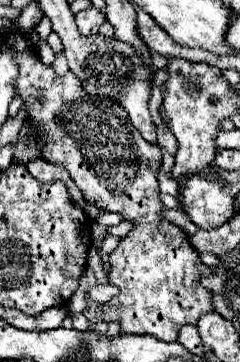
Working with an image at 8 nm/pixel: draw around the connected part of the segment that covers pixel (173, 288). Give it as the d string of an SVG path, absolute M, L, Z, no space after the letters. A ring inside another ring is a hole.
M20 37L16 41L16 47L18 47L16 61L20 65L16 93L20 93L24 103L30 105L28 119L42 133L44 149L40 157L64 165L88 201L96 203L104 211L118 211L124 215L124 219L136 225L134 231L122 237L120 245L110 253L110 283L120 289L120 295L116 295L106 303L106 309L102 309L102 319L120 321L122 327L120 333L134 333L134 335L148 333L168 343L176 341L178 329L184 323L194 325L200 319L200 315L212 311L214 307L212 307L210 291L206 291L200 285L200 275L208 275L210 269L200 261L196 249L188 241L188 235L180 227L162 219L160 215L160 211L164 209L162 201L158 199L158 179L156 179L158 167L162 163L160 149L148 143L146 139L142 139L142 135L138 135L126 111L116 101L86 95L80 89L80 81L74 77L72 71L68 71L64 77L58 77L52 67L44 67L38 59L38 51L34 51L28 37Z

